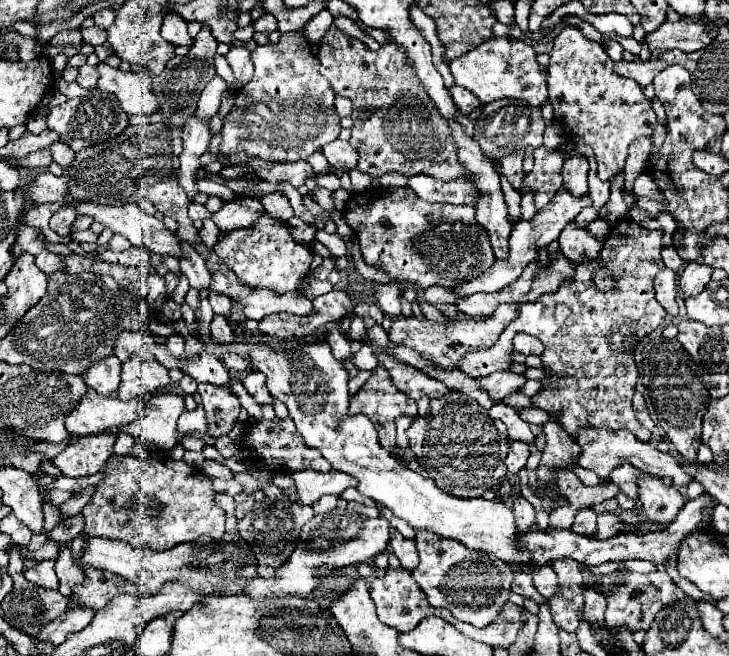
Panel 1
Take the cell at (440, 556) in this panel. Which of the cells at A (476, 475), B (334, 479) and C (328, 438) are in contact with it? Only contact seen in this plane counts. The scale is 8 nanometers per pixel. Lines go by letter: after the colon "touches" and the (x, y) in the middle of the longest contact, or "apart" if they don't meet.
A: apart
B: apart
C: touches (463, 544)

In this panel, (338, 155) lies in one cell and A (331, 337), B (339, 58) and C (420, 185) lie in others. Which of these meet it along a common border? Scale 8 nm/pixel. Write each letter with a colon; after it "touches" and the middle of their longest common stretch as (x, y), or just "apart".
A: apart
B: touches (357, 152)
C: apart

